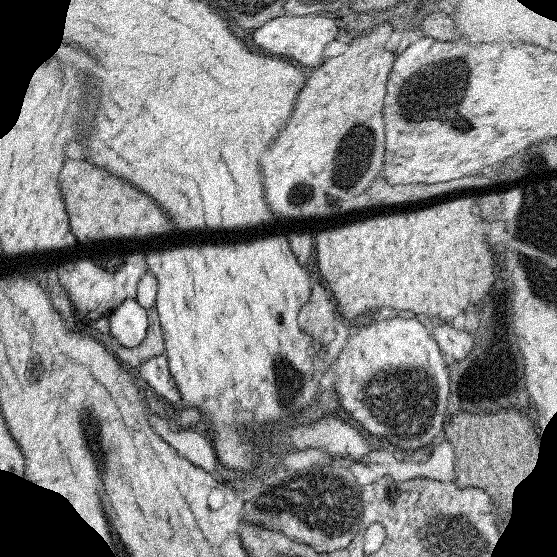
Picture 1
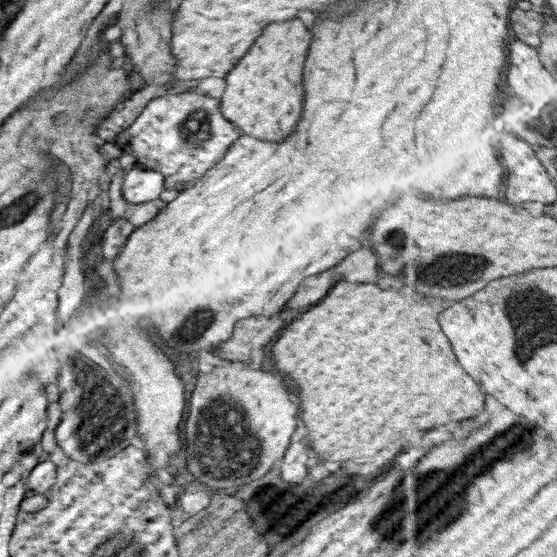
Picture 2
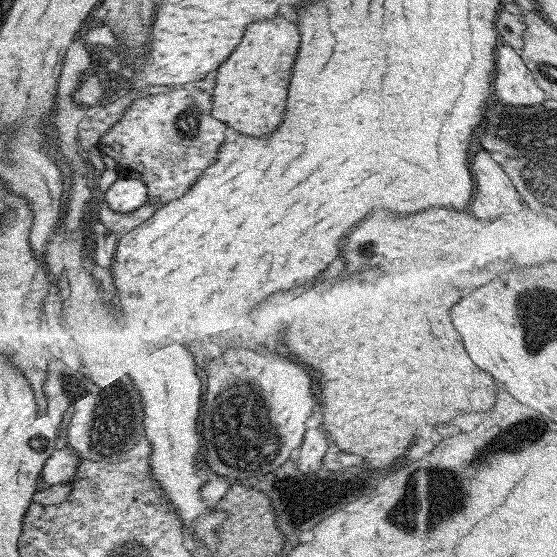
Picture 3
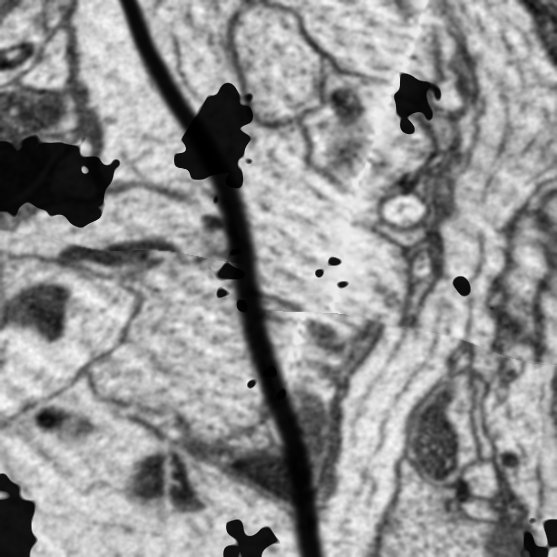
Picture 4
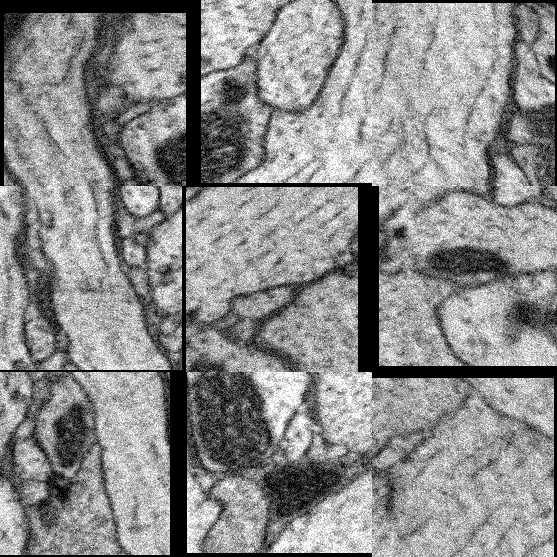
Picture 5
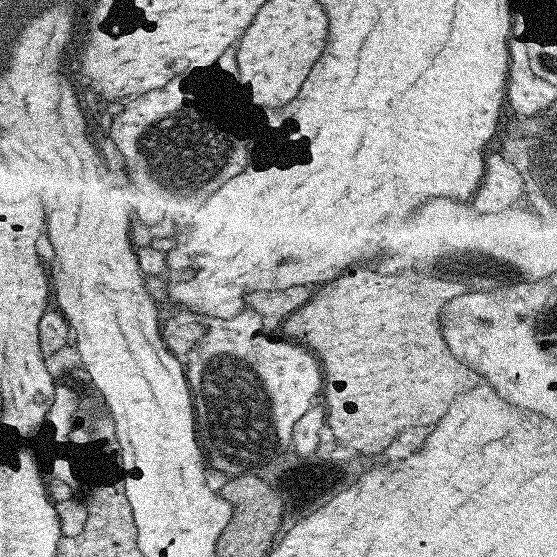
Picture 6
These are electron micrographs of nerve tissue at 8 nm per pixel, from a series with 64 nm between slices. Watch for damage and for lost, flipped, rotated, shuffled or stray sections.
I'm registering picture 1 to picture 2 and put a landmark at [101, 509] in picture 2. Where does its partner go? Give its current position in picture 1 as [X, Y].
[406, 543]

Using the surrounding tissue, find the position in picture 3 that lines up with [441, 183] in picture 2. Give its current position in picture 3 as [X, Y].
[411, 198]

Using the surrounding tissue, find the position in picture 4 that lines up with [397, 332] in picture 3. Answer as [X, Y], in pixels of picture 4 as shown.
[197, 319]

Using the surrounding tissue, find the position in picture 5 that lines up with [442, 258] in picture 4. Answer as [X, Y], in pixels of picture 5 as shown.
[107, 240]

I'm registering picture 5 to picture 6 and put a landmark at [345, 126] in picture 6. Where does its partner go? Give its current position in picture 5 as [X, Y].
[367, 123]

